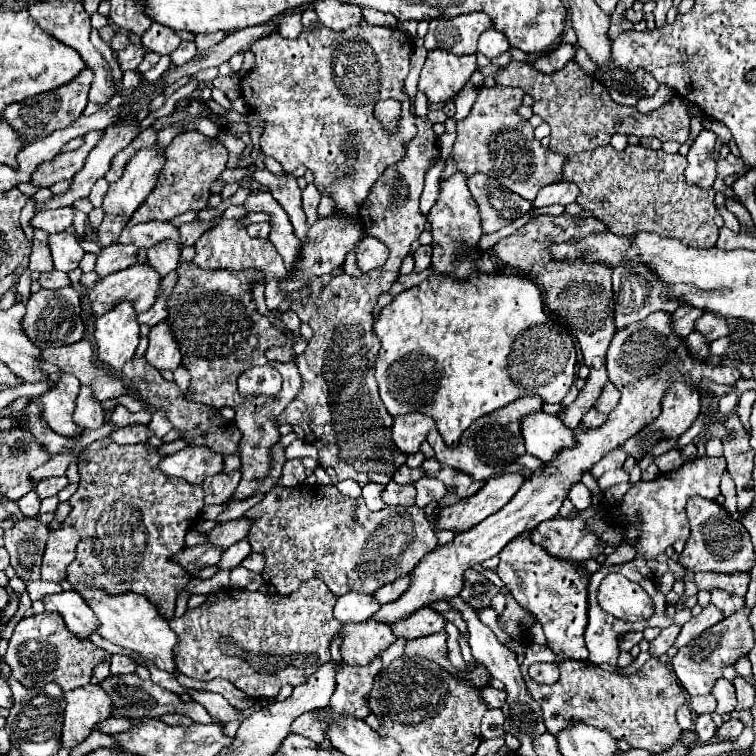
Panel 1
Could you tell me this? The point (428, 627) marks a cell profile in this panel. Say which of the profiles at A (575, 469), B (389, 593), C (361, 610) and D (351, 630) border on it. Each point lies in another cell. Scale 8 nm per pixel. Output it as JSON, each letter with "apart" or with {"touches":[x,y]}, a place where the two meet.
{"A":{"touches":[409,614]},"B":"apart","C":"apart","D":{"touches":[392,632]}}

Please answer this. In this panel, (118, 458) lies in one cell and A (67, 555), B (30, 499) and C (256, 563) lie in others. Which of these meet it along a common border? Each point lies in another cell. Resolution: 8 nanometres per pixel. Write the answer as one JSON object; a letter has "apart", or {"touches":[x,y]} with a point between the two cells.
{"A":{"touches":[76,545]},"B":"apart","C":"apart"}

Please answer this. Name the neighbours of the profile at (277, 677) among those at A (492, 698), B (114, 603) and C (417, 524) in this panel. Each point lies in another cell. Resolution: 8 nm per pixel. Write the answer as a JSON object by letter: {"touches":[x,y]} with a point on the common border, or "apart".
{"A":"apart","B":{"touches":[174,647]},"C":{"touches":[306,581]}}

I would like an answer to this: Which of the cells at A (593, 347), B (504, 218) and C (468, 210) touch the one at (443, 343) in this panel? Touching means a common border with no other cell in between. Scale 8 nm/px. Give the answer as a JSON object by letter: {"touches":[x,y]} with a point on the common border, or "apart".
{"A":{"touches":[529,279]},"B":"apart","C":{"touches":[455,276]}}

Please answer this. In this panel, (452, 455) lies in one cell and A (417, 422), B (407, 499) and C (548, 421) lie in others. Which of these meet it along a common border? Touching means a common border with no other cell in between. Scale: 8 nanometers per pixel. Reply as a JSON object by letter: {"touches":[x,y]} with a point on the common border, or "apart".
{"A":{"touches":[428,431]},"B":"apart","C":{"touches":[520,429]}}

